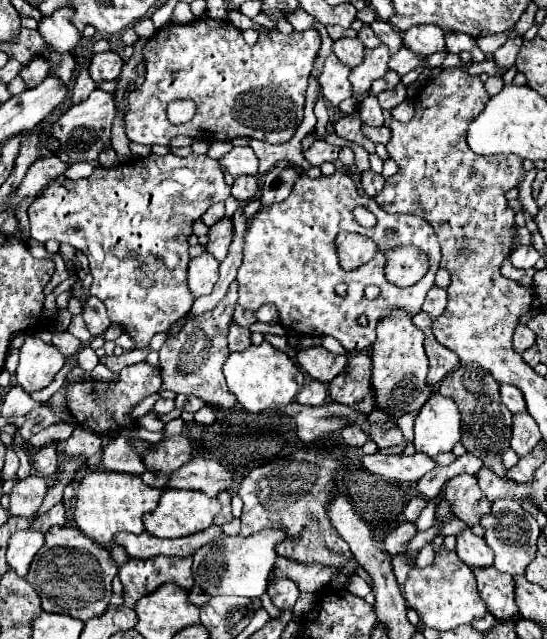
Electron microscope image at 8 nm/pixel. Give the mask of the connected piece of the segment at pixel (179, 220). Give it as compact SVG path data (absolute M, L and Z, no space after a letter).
M149 154L145 160L133 158L115 168L97 166L87 178L49 184L29 208L31 238L39 242L67 242L79 248L87 256L93 274L89 294L105 304L111 322L133 338L135 348L147 348L153 334L169 332L169 328L191 310L195 298L187 292L187 240L193 234L193 222L201 218L209 206L227 200L229 194L231 188L225 184L223 172L219 172L219 162L207 154L191 154L187 158Z

